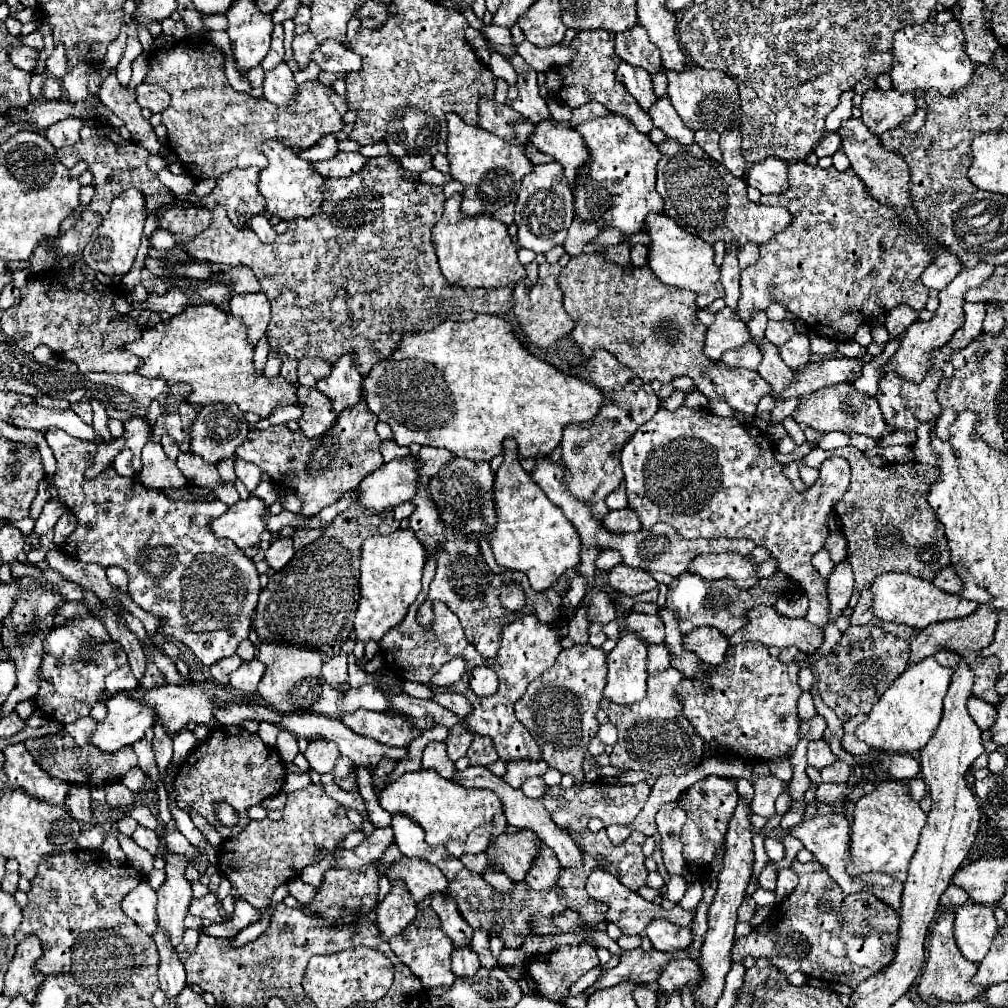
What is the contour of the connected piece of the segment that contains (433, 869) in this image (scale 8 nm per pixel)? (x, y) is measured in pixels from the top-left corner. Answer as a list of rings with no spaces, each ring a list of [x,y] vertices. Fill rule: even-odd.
[[[401,856],[395,864],[391,864],[387,868],[387,876],[389,876],[389,880],[405,880],[415,902],[419,902],[421,898],[425,898],[433,892],[447,890],[445,874],[437,866],[433,866],[421,858]]]

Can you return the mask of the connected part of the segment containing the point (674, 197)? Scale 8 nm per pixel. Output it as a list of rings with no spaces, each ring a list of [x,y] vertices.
[[[667,140],[667,142],[659,144],[659,152],[663,156],[661,156],[659,166],[657,166],[657,192],[665,200],[663,214],[673,218],[681,228],[685,228],[687,232],[703,238],[711,246],[715,246],[715,242],[719,242],[719,240],[725,242],[725,250],[731,248],[733,240],[739,246],[743,246],[747,242],[765,244],[773,234],[777,234],[785,226],[789,226],[791,214],[785,208],[763,206],[761,202],[751,202],[747,198],[747,184],[745,184],[745,180],[743,178],[735,178],[733,174],[729,174],[721,162],[715,162],[713,158],[707,158],[703,148],[699,148],[697,144],[683,146],[681,142]]]

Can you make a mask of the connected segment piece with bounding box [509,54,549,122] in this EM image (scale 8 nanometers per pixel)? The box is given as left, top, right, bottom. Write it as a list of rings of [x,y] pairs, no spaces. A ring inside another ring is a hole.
[[[513,54],[509,58],[511,66],[515,68],[519,80],[519,96],[513,102],[513,110],[517,110],[519,114],[523,114],[525,118],[529,118],[531,122],[539,122],[543,118],[549,116],[547,104],[539,98],[539,84],[537,84],[537,72],[521,58],[521,54]]]

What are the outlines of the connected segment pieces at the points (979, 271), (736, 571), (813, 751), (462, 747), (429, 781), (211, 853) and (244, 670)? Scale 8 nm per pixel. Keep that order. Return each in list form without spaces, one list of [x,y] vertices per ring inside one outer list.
[[[977,262],[973,268],[963,268],[957,278],[945,288],[939,292],[939,308],[935,310],[933,318],[931,320],[919,320],[919,322],[913,322],[907,332],[905,332],[905,338],[901,342],[901,348],[893,354],[893,358],[889,360],[889,364],[883,366],[885,372],[895,372],[903,378],[909,378],[911,382],[921,382],[923,376],[927,374],[927,364],[929,364],[929,352],[937,346],[943,346],[951,340],[953,332],[961,328],[963,320],[965,320],[965,312],[963,312],[963,304],[965,304],[965,298],[963,294],[969,290],[969,288],[975,288],[975,286],[981,286],[993,272],[995,266],[991,264],[985,264],[985,262]]]
[[[701,554],[691,560],[689,572],[699,574],[705,580],[731,578],[741,588],[753,588],[757,584],[757,564],[751,556],[741,554]]]
[[[825,740],[809,742],[809,750],[807,750],[807,766],[825,768],[825,766],[833,764],[835,760],[837,760],[837,756],[831,752],[831,748],[827,746]]]
[[[457,724],[449,732],[445,744],[447,744],[447,754],[449,754],[451,762],[457,762],[467,752],[471,740],[473,740],[473,732],[467,728],[467,724]]]
[[[435,770],[403,774],[393,784],[387,784],[383,788],[379,804],[391,814],[403,812],[421,824],[427,834],[427,844],[431,846],[445,844],[447,840],[465,840],[475,826],[491,824],[493,816],[503,812],[503,804],[495,792],[481,788],[461,788],[451,780],[441,778]]]
[[[171,802],[171,812],[173,812],[173,820],[177,822],[177,830],[179,830],[191,844],[195,844],[199,850],[203,850],[203,852],[209,856],[209,862],[211,862],[211,864],[215,864],[219,850],[213,848],[209,842],[205,842],[205,836],[203,836],[201,830],[193,824],[193,820],[189,818],[189,814],[183,812],[183,810],[177,810],[175,802]]]
[[[257,658],[241,664],[235,672],[231,672],[231,686],[243,694],[255,694],[257,684],[261,680],[261,676],[265,674],[265,666],[263,662],[259,662]]]

